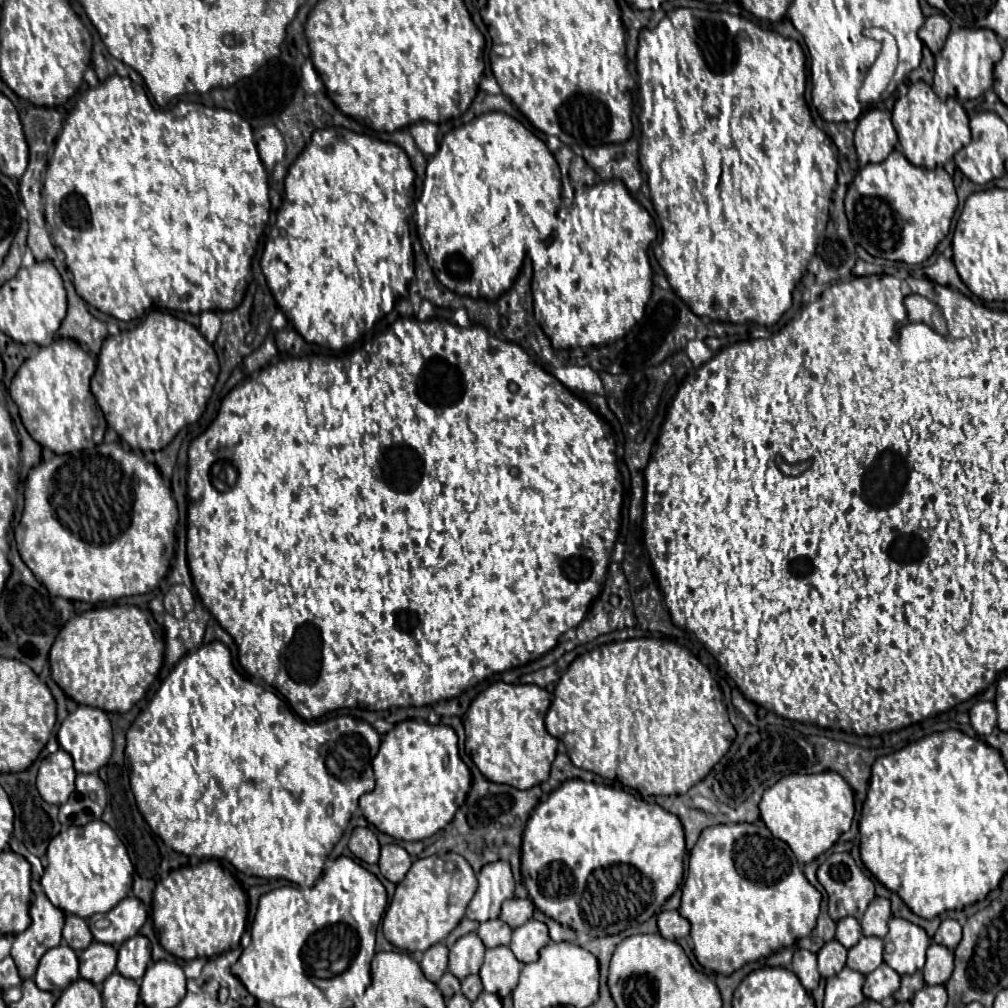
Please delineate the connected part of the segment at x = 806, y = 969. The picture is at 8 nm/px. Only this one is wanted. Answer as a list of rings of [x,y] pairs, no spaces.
[[[795,950],[793,954],[793,972],[799,976],[801,984],[807,992],[815,990],[819,984],[819,972],[817,972],[817,956],[809,950]]]

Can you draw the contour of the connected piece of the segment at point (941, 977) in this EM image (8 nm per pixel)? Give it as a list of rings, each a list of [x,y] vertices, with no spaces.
[[[931,944],[927,948],[927,962],[923,966],[923,976],[927,984],[945,984],[953,972],[953,952],[947,946]]]

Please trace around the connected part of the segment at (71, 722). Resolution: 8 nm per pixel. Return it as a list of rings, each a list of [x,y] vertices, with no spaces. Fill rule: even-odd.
[[[79,706],[75,712],[71,712],[63,720],[57,740],[59,740],[59,746],[71,754],[77,772],[85,772],[85,774],[97,772],[101,766],[109,762],[111,752],[113,752],[113,730],[111,730],[107,712],[93,706]]]

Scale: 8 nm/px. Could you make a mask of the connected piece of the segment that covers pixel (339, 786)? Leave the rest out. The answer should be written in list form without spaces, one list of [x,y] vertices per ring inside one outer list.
[[[211,642],[207,646],[199,646],[193,652],[187,652],[177,666],[171,670],[171,674],[165,678],[163,686],[157,690],[153,700],[149,702],[147,710],[141,712],[131,728],[127,730],[127,766],[129,766],[129,780],[131,790],[137,800],[137,808],[151,826],[151,830],[175,852],[181,852],[185,856],[199,856],[199,858],[219,858],[231,862],[237,870],[241,870],[247,876],[259,876],[259,878],[285,878],[289,882],[295,882],[299,886],[313,886],[315,880],[321,876],[325,860],[333,846],[343,836],[343,830],[347,828],[347,822],[351,814],[357,808],[357,802],[361,794],[371,792],[375,786],[371,762],[379,750],[381,736],[379,732],[365,720],[353,718],[353,716],[335,716],[327,720],[303,720],[297,714],[291,712],[289,704],[281,700],[275,692],[265,690],[263,686],[247,680],[241,676],[231,660],[231,652],[223,642]]]

